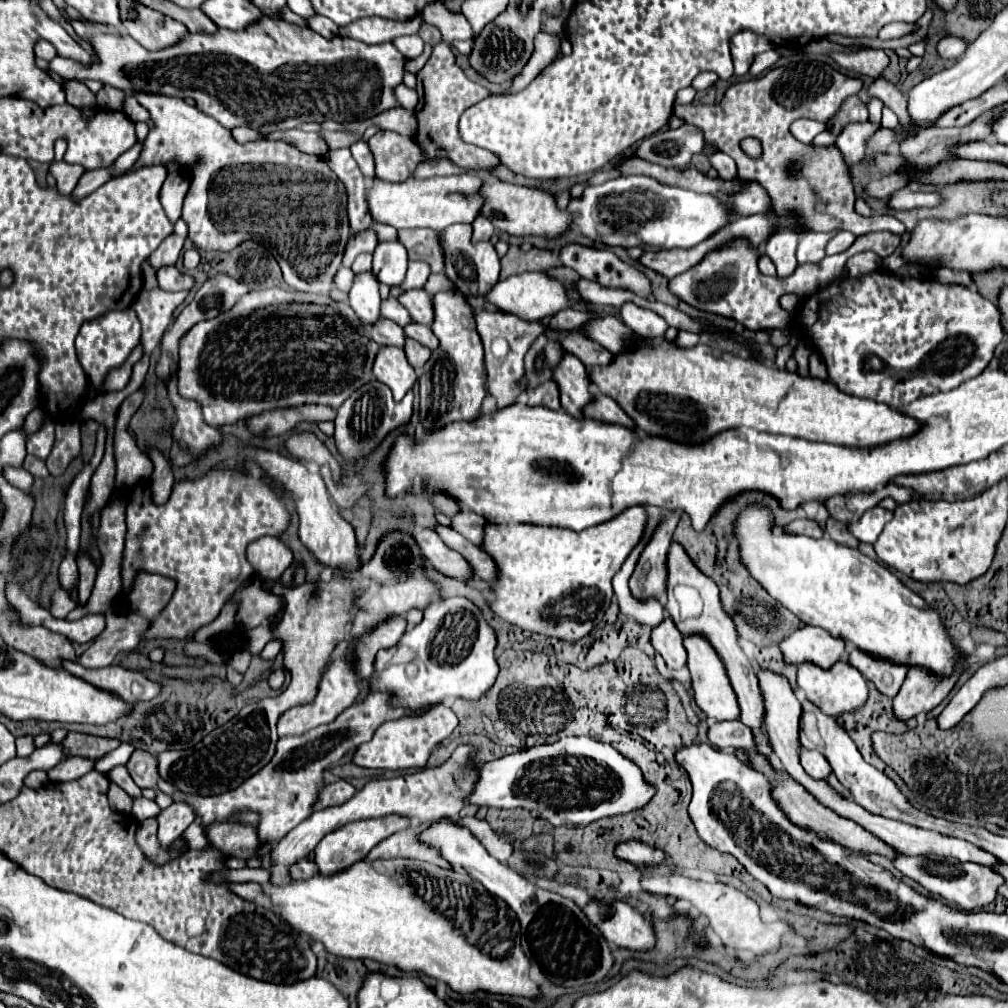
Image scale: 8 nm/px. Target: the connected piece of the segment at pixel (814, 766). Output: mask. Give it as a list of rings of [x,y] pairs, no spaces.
[[[801,751],[801,765],[805,769],[805,773],[809,773],[811,777],[817,779],[827,779],[831,769],[829,769],[829,761],[825,761],[825,757],[817,751]]]

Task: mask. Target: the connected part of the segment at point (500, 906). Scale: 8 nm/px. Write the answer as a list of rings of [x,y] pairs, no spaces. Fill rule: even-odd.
[[[395,857],[395,859],[377,859],[377,861],[357,861],[351,867],[343,869],[341,873],[335,875],[321,875],[319,871],[309,879],[309,881],[297,881],[291,879],[285,885],[273,885],[271,881],[263,885],[263,893],[269,899],[269,905],[273,907],[275,913],[279,913],[289,925],[293,925],[293,929],[301,931],[301,933],[309,933],[311,939],[321,941],[325,945],[325,949],[333,955],[339,957],[349,957],[349,959],[361,959],[361,957],[369,957],[375,959],[379,963],[385,965],[397,965],[403,971],[423,971],[429,977],[447,983],[453,991],[459,993],[473,993],[473,991],[489,991],[489,993],[505,993],[505,995],[523,995],[523,997],[537,997],[539,995],[539,987],[537,983],[531,979],[529,975],[529,961],[521,949],[521,927],[517,921],[517,915],[509,909],[509,905],[505,905],[505,901],[501,901],[499,897],[495,897],[493,893],[489,893],[479,881],[475,881],[473,877],[469,877],[469,873],[465,871],[455,871],[455,869],[443,869],[437,867],[433,863],[427,861],[417,861],[417,859],[403,859],[403,857]]]

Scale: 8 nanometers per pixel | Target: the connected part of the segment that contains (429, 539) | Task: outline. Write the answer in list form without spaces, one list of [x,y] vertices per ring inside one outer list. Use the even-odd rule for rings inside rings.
[[[433,529],[417,531],[417,547],[421,549],[425,561],[437,571],[449,577],[457,577],[457,579],[469,577],[467,561],[453,549],[445,547],[445,543],[439,539],[439,535]]]

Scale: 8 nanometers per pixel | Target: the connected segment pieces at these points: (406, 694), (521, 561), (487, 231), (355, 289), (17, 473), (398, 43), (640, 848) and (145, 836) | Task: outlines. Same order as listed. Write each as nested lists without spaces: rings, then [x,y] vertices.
[[[449,597],[439,599],[427,605],[423,621],[413,629],[407,629],[401,635],[401,641],[393,645],[393,649],[381,649],[377,653],[377,661],[373,663],[375,671],[369,683],[369,691],[379,691],[389,695],[393,707],[403,707],[407,711],[421,711],[429,705],[451,703],[453,699],[481,699],[495,683],[499,667],[495,661],[495,631],[487,625],[481,611],[467,601],[465,597]]]
[[[641,507],[625,509],[621,517],[613,517],[613,521],[605,521],[601,525],[593,525],[581,533],[559,529],[559,527],[539,527],[539,525],[493,525],[485,523],[485,537],[481,547],[493,557],[497,567],[497,577],[491,585],[495,599],[489,601],[491,611],[503,621],[521,627],[531,633],[539,633],[545,637],[555,637],[561,641],[579,641],[585,637],[597,623],[601,623],[611,597],[613,587],[611,579],[621,569],[623,561],[637,545],[645,525],[645,511]]]
[[[477,217],[477,221],[473,221],[471,227],[473,227],[473,241],[489,241],[491,235],[495,233],[491,221],[485,217]]]
[[[373,271],[357,273],[349,291],[349,307],[353,307],[357,317],[369,325],[379,317],[379,303],[379,281]]]
[[[5,469],[5,479],[11,483],[11,485],[15,485],[15,487],[19,487],[19,489],[29,489],[31,487],[31,483],[33,483],[33,477],[31,477],[31,473],[27,473],[25,469]]]
[[[403,35],[403,37],[397,37],[393,39],[393,45],[407,57],[407,59],[413,59],[413,57],[419,57],[423,53],[423,39],[419,35]]]
[[[625,841],[621,843],[617,849],[615,849],[615,855],[625,859],[625,861],[631,861],[635,865],[647,865],[647,867],[655,867],[655,865],[661,865],[665,861],[665,855],[657,849],[651,849],[639,841]]]
[[[154,818],[146,819],[140,823],[139,829],[136,831],[137,845],[141,847],[141,851],[145,853],[147,861],[155,863],[155,865],[163,865],[169,859],[174,859],[183,854],[177,849],[165,850],[161,849],[159,841],[157,841],[158,824]]]

